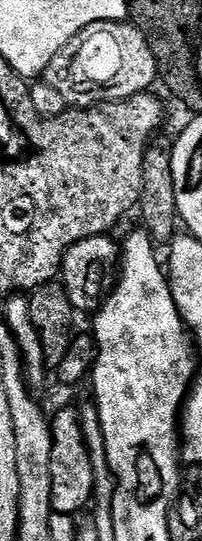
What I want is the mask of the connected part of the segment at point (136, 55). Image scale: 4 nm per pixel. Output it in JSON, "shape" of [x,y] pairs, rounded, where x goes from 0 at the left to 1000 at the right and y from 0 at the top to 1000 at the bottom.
{"shape":[[[609,37],[465,41],[431,46],[386,65],[366,65],[366,72],[347,72],[347,79],[327,79],[327,87],[307,87],[307,94],[287,94],[287,102],[267,102],[267,109],[218,129],[208,142],[302,170],[307,183],[327,183],[342,198],[450,201],[460,194],[619,187],[634,179],[738,170],[767,150],[777,155],[782,129],[772,105],[752,98],[752,89],[733,85],[713,59],[668,44]]]}

